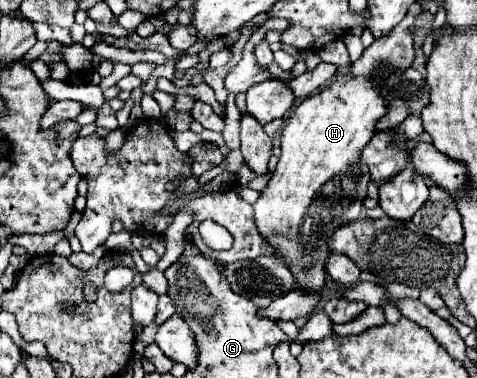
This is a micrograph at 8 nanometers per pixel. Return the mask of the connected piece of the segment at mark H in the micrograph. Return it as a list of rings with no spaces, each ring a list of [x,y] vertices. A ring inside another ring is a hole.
[[[332,41],[318,55],[338,67],[336,81],[320,93],[306,97],[286,117],[282,131],[282,155],[278,159],[272,181],[262,189],[254,205],[256,227],[282,255],[286,265],[296,273],[296,285],[322,291],[324,265],[328,259],[326,237],[340,223],[360,217],[370,171],[362,163],[360,153],[376,133],[376,123],[386,115],[388,105],[380,95],[382,79],[390,73],[380,67],[374,73],[356,77],[344,43]],[[310,267],[310,269],[302,269]]]

